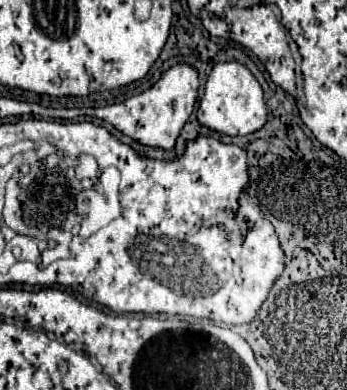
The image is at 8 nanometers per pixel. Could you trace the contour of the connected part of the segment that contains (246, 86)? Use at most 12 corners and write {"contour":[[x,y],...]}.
{"contour":[[237,60],[215,64],[197,120],[227,136],[265,124],[263,90]]}

